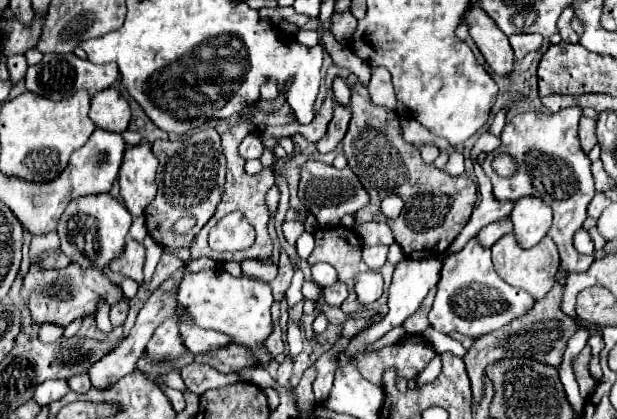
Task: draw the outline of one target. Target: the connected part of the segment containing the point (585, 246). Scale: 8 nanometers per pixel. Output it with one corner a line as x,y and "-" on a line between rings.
580,229
580,231
574,235
574,245
576,245
576,249
578,249
580,253
584,253
584,255
592,255
592,253
594,253
594,243
592,243
590,235
588,235
584,229

